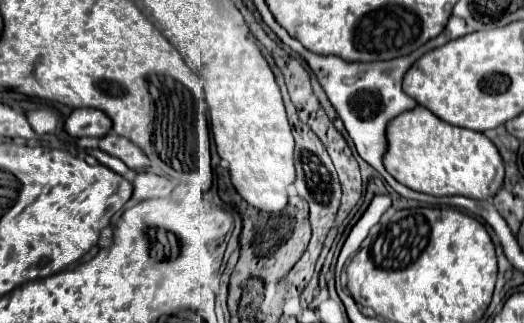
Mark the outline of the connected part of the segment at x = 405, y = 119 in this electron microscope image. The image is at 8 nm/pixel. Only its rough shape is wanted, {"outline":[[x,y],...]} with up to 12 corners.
{"outline":[[426,107],[388,125],[384,165],[436,197],[492,199],[504,161],[484,133]]}

